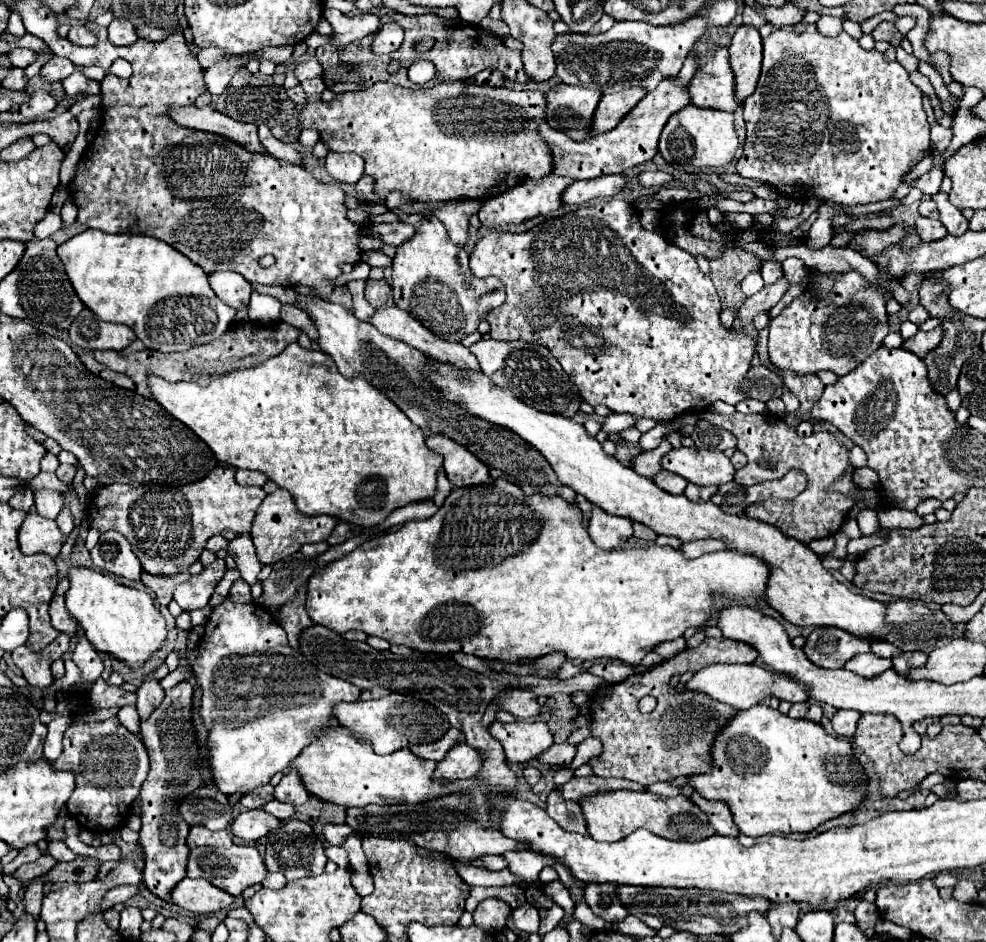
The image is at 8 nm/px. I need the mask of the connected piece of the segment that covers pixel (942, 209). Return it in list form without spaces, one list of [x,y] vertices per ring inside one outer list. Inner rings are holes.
[[[937,192],[937,194],[933,196],[933,200],[935,200],[937,208],[939,208],[939,220],[941,220],[941,224],[947,228],[949,234],[961,236],[961,234],[965,234],[965,232],[969,230],[969,220],[961,214],[959,208],[955,208],[955,206],[949,202],[947,194]]]

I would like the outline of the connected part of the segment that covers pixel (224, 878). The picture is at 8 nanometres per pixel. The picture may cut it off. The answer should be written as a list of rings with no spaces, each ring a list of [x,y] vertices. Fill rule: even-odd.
[[[197,846],[189,852],[189,864],[187,864],[187,876],[189,878],[205,878],[213,886],[229,892],[231,896],[239,896],[247,886],[263,882],[267,874],[267,868],[257,852],[255,846],[231,846],[229,850],[213,848],[213,846]]]

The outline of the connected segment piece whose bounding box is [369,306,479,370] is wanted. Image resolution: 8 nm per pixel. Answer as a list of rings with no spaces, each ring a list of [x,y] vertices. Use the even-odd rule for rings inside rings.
[[[395,306],[375,310],[375,314],[369,318],[369,324],[373,324],[379,332],[383,332],[391,338],[403,340],[405,344],[421,350],[423,354],[427,354],[435,360],[451,362],[457,368],[479,370],[479,362],[471,354],[469,348],[465,348],[463,344],[451,344],[447,340],[439,340],[437,336],[427,332],[427,328],[423,328],[419,324],[419,320],[411,318],[407,312],[395,308]]]

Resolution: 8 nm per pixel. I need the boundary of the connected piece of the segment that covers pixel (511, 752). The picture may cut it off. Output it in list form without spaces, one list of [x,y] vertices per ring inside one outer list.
[[[495,722],[489,728],[507,756],[507,762],[531,762],[553,744],[553,734],[545,722]]]

